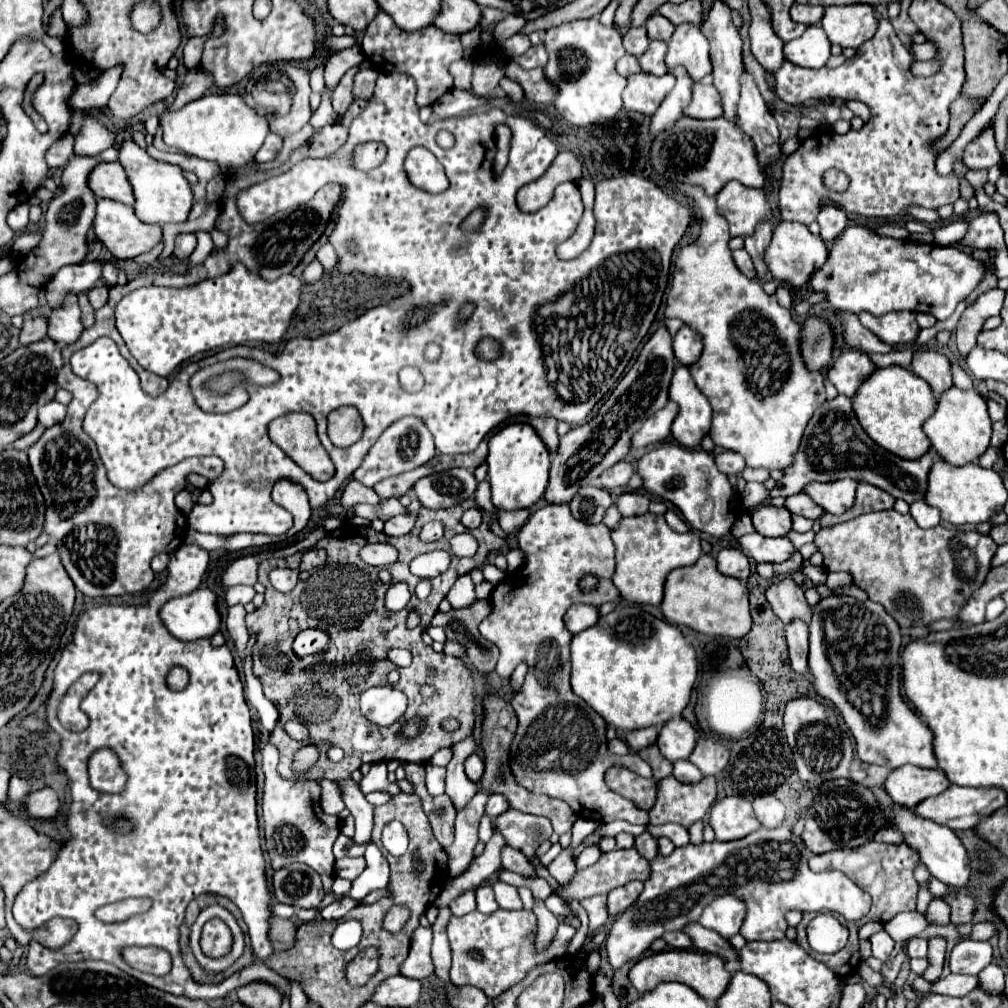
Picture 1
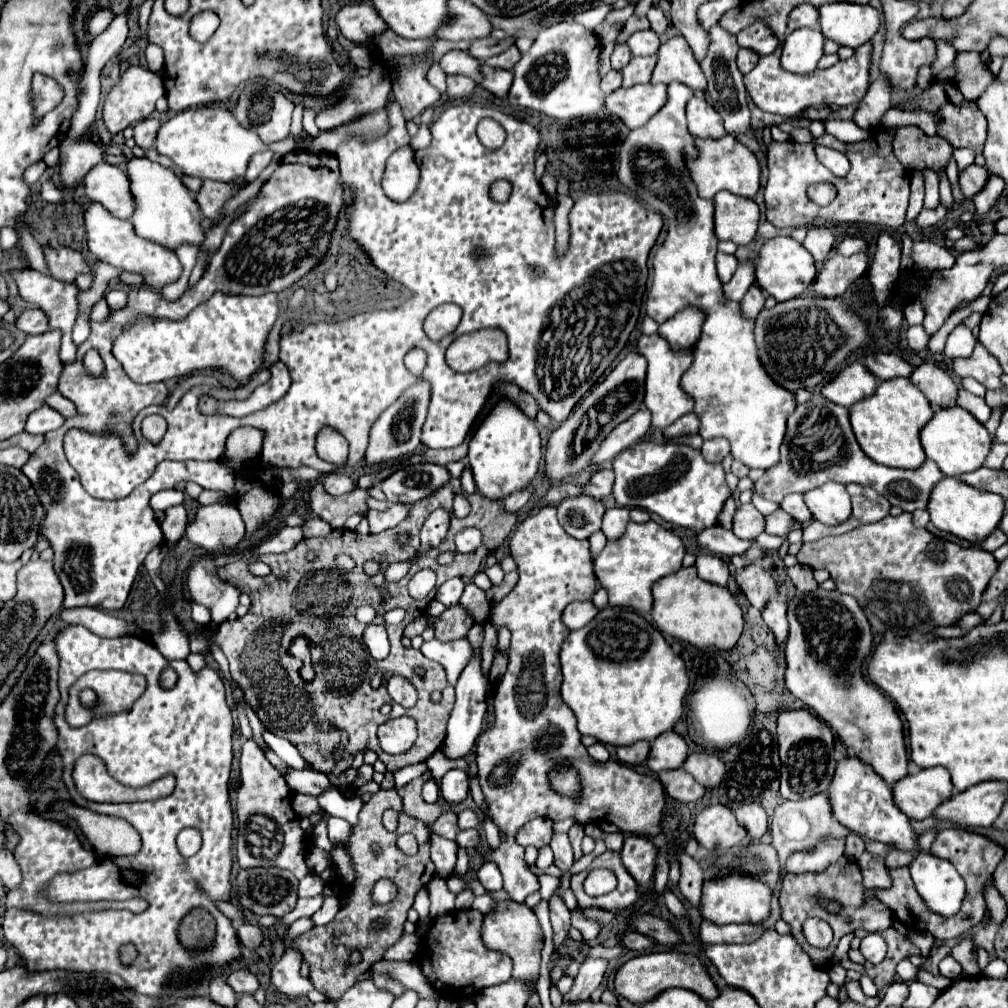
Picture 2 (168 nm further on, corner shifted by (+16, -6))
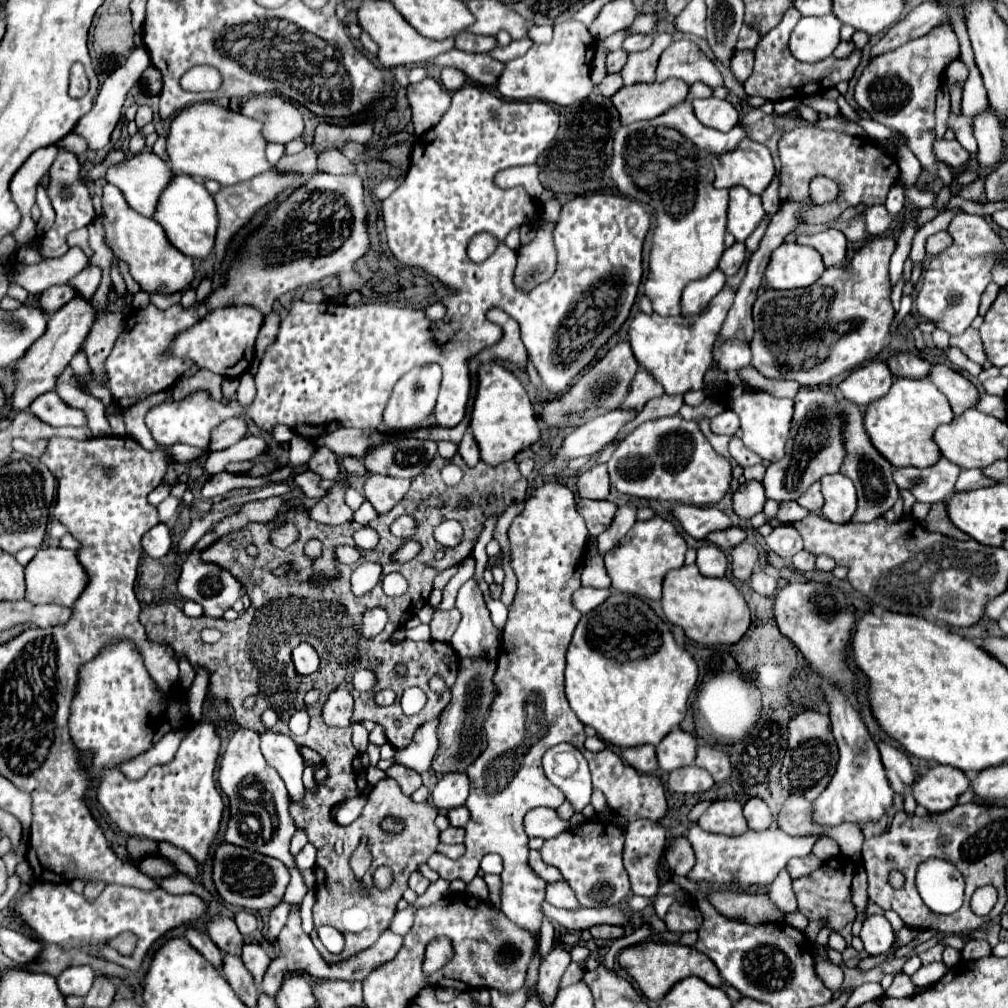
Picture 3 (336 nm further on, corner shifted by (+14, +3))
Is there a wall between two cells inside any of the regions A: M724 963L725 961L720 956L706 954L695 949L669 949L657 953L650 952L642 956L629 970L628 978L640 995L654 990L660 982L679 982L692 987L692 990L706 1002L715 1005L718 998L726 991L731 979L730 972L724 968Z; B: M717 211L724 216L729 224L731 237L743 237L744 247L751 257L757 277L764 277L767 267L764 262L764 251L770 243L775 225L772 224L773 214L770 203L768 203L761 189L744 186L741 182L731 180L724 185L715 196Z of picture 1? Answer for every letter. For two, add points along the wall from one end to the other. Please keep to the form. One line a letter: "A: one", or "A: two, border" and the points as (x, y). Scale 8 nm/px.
A: one
B: two, border (770, 221), (762, 220), (751, 233), (743, 237)

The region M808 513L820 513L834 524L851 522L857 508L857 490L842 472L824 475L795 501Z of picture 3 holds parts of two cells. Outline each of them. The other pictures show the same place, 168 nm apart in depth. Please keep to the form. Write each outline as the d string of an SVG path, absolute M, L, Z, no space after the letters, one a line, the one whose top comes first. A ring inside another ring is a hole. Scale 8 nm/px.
M842 472L824 475L820 478L824 498L820 515L834 524L851 522L857 508L857 490L854 483Z
M816 482L808 487L795 501L800 507L803 507L808 513L820 513L824 504L824 498L821 493L821 483Z

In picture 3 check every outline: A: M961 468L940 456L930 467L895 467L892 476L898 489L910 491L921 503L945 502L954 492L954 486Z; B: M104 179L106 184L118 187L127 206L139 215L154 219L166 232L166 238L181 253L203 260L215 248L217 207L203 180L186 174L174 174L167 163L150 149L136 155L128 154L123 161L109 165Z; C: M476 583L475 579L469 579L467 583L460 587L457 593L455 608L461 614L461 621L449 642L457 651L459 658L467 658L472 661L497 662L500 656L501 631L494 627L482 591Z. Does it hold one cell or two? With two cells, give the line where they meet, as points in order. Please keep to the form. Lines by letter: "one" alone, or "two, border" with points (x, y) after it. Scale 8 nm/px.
A: one
B: two, border (174, 174), (159, 194), (151, 217)
C: one

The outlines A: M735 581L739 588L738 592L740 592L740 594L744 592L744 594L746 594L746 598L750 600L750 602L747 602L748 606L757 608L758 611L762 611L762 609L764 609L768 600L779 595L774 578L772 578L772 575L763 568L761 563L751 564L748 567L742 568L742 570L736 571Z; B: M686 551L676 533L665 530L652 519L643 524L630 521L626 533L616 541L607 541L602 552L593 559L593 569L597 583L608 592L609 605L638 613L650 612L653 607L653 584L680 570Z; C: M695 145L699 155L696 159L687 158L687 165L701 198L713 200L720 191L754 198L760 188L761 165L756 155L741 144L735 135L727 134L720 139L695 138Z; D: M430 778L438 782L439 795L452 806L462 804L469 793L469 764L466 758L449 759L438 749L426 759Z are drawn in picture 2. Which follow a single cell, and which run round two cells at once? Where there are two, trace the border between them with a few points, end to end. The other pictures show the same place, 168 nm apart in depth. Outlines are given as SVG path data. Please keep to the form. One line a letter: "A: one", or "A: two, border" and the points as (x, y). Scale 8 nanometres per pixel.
A: one
B: one
C: one
D: two, border (468, 774), (463, 769), (451, 768), (437, 781)

